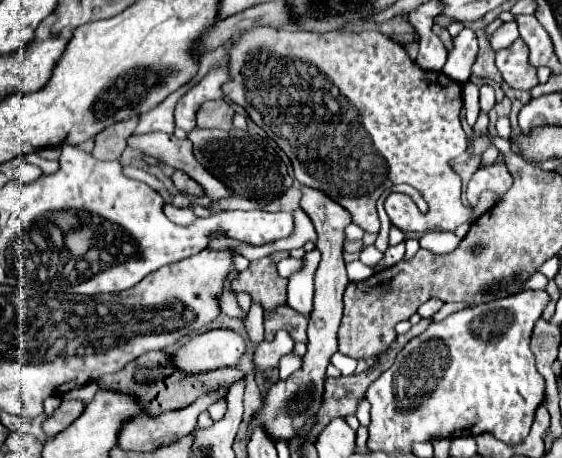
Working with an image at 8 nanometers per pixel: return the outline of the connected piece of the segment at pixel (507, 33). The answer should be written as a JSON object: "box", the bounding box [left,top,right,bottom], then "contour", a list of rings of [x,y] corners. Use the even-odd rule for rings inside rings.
{"box":[489,22,519,52],"contour":[[[505,22],[499,30],[493,32],[489,44],[491,44],[491,50],[493,50],[493,52],[499,52],[499,50],[503,50],[503,48],[509,48],[517,38],[519,38],[517,24],[515,24],[515,22]]]}

